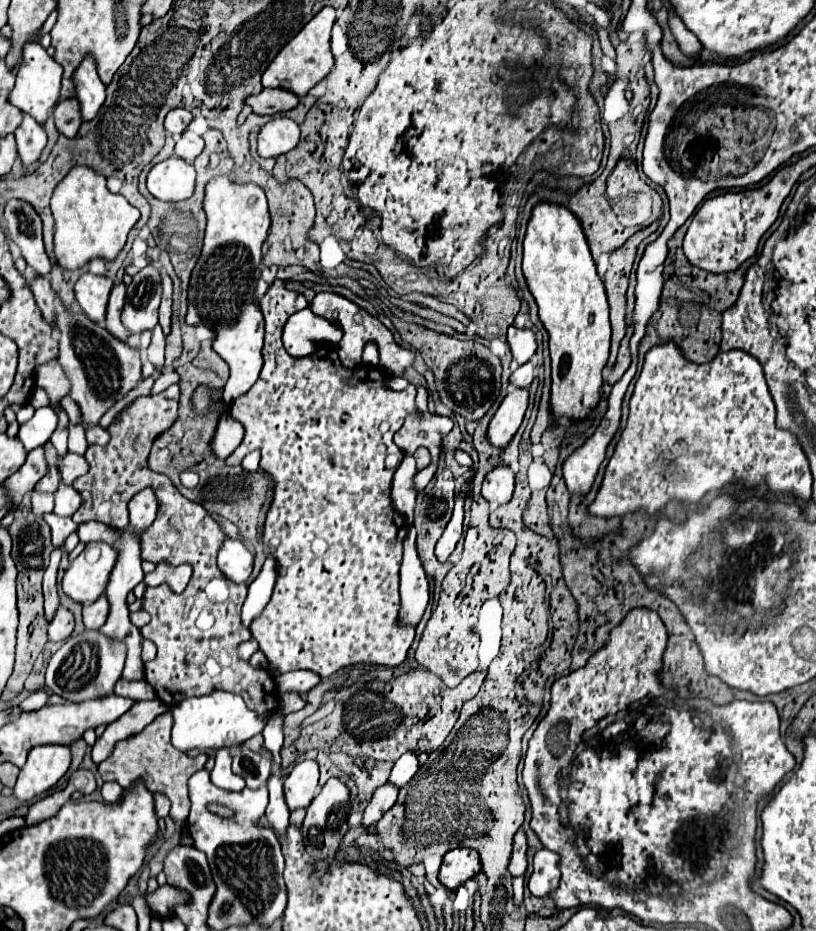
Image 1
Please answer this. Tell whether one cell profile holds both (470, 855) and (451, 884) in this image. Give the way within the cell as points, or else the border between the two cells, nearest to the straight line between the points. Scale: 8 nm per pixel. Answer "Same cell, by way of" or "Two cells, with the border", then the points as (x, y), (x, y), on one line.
Same cell, by way of (463, 870)

